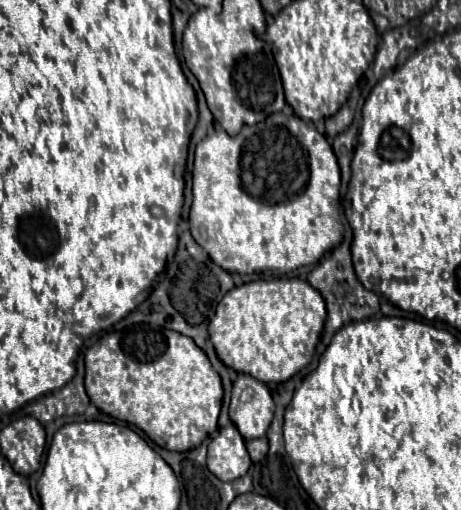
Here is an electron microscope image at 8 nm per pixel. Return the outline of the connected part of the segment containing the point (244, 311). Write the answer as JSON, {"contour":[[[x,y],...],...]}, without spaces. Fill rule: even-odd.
{"contour":[[[252,281],[224,295],[210,321],[210,341],[226,367],[252,375],[262,383],[284,383],[312,361],[324,319],[324,299],[308,281]]]}

